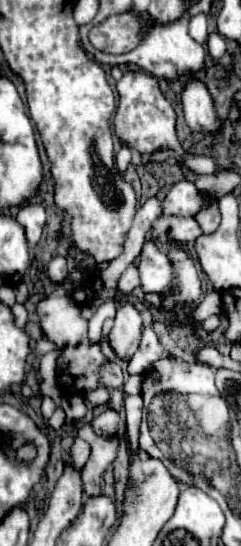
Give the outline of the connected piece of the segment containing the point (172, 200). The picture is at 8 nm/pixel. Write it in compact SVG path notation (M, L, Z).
M180 181L164 197L164 215L182 215L192 217L198 213L206 195L202 195L194 183Z

